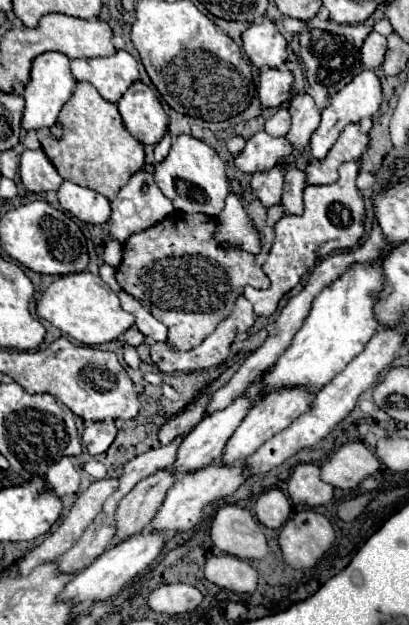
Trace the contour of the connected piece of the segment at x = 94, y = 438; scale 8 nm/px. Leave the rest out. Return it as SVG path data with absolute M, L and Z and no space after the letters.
M104 420L104 422L86 422L86 428L82 432L82 444L86 446L86 450L94 456L94 454L102 454L110 448L110 444L116 438L116 426L112 420Z

